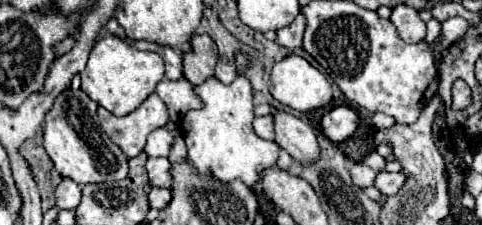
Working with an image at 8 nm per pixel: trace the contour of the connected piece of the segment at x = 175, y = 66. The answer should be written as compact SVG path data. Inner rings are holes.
M164 48L162 56L164 56L164 64L166 64L166 78L168 80L184 78L184 74L182 74L182 52L178 52L174 48Z

